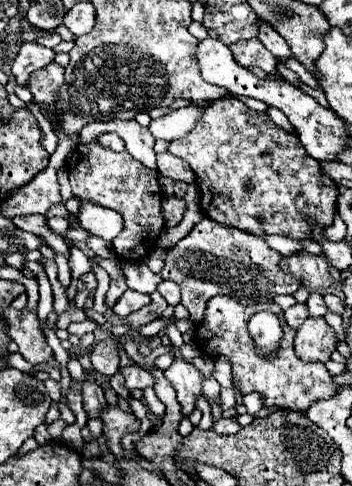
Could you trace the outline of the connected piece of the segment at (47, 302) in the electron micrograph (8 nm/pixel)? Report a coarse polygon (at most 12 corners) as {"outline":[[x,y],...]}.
{"outline":[[25,259],[24,265],[36,274],[40,286],[38,320],[46,334],[48,314],[54,308],[54,294],[48,276],[38,262]]}

